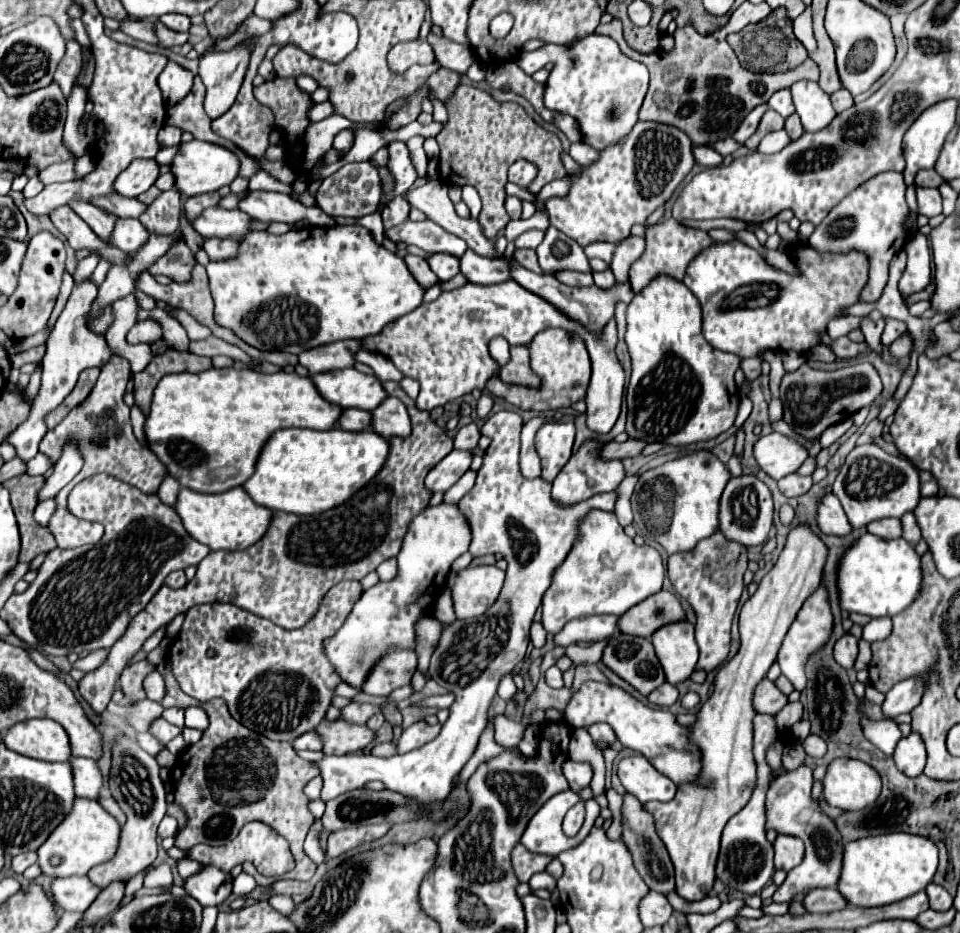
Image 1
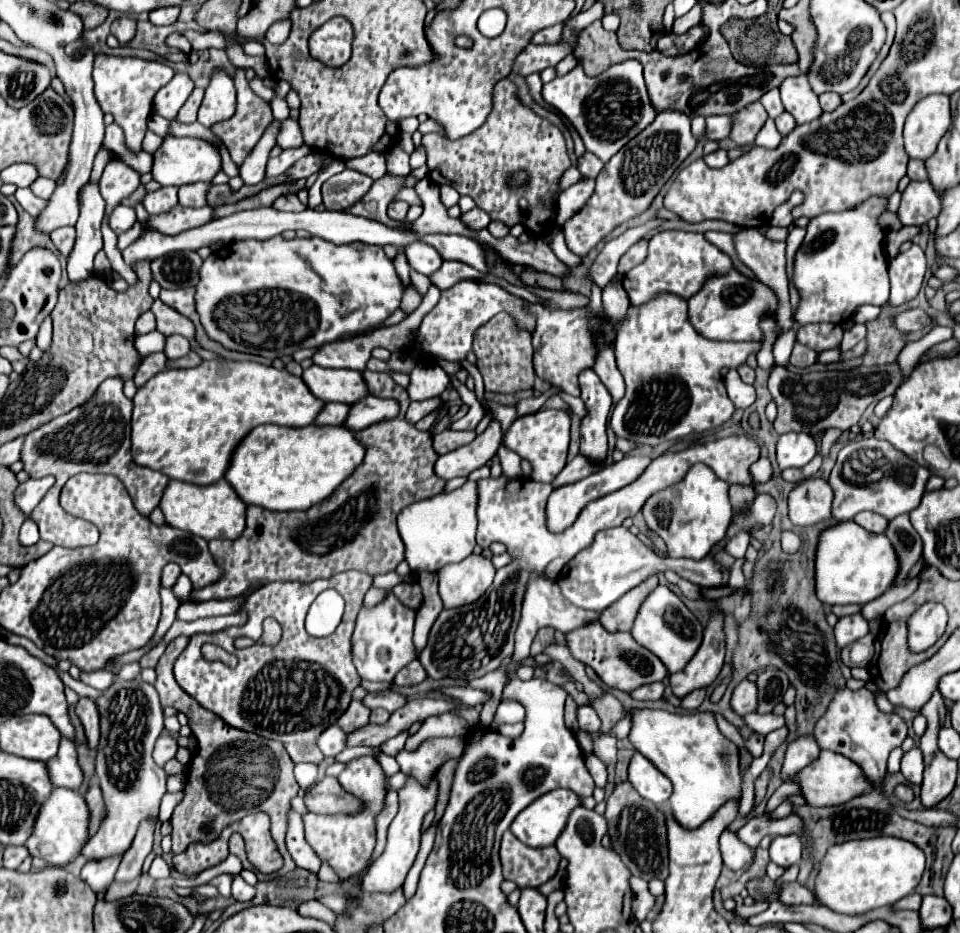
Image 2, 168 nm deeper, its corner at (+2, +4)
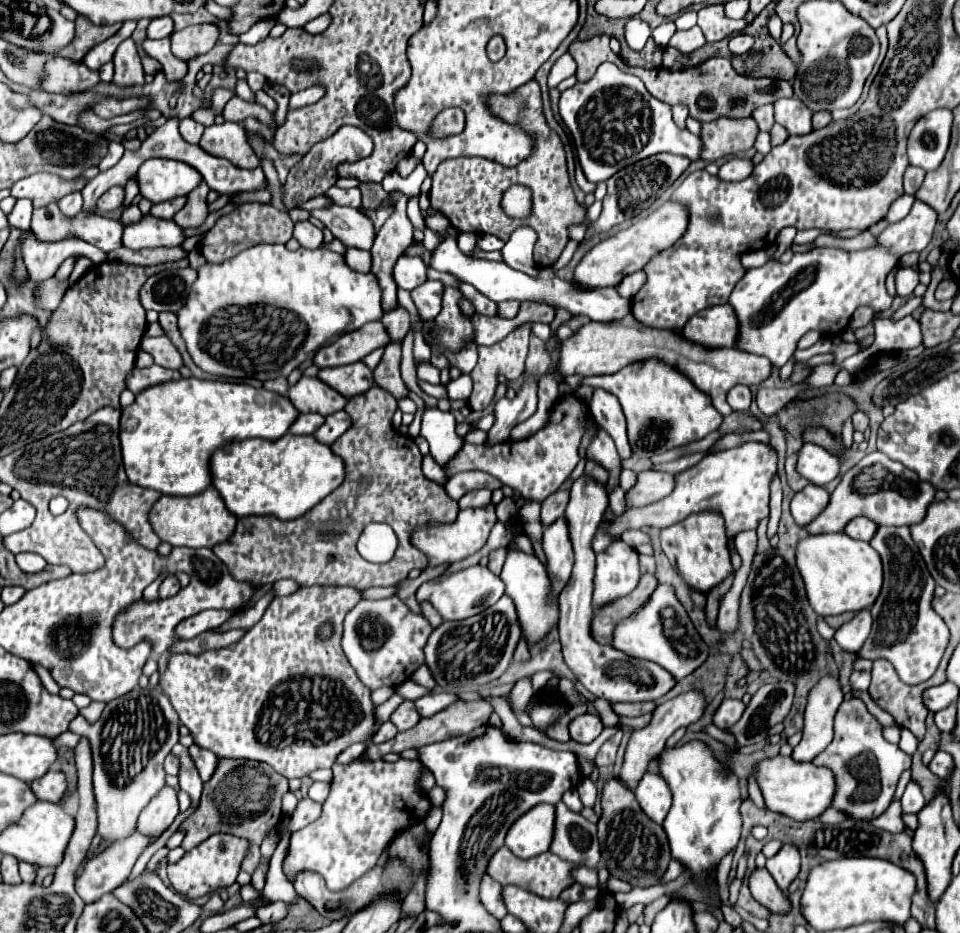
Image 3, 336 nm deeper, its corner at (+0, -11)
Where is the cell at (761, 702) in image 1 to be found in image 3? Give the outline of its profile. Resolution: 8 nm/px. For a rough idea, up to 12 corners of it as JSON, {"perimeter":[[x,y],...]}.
{"perimeter":[[725,699],[713,725],[729,729],[745,711],[743,701]]}

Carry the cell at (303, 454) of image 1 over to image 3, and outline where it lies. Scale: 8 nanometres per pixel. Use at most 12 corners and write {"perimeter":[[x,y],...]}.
{"perimeter":[[313,435],[213,451],[235,517],[297,519],[337,489],[341,459]]}

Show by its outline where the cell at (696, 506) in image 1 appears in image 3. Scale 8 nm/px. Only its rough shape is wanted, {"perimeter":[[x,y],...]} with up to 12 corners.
{"perimeter":[[697,513],[661,529],[661,547],[703,595],[733,573],[725,525]]}

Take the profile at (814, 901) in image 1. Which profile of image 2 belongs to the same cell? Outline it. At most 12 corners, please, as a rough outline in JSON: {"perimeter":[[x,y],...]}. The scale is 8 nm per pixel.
{"perimeter":[[797,884],[779,888],[779,900],[789,906],[817,904],[813,890]]}

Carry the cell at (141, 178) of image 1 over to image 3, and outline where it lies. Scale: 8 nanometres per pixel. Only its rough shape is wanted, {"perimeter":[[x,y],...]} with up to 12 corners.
{"perimeter":[[111,187],[97,201],[97,211],[123,207],[123,187]]}

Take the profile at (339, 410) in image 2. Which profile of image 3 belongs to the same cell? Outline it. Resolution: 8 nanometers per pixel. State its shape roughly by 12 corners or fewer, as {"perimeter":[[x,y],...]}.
{"perimeter":[[299,413],[289,433],[311,435],[323,415]]}

